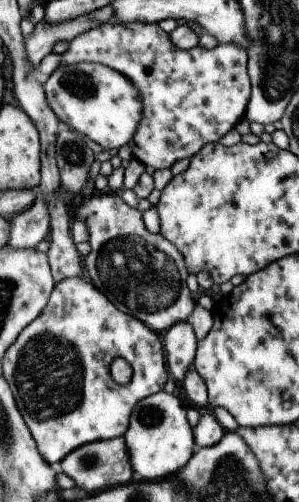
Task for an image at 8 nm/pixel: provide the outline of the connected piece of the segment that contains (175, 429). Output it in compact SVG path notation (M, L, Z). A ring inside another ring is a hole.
M165 392L147 396L133 409L127 428L127 444L131 444L134 477L142 481L159 481L175 476L195 452L192 428L187 423L183 404Z

